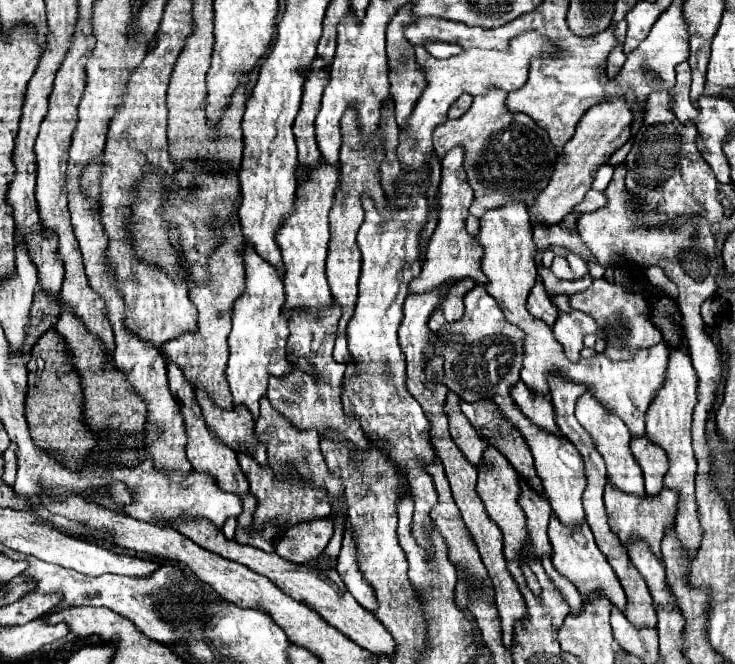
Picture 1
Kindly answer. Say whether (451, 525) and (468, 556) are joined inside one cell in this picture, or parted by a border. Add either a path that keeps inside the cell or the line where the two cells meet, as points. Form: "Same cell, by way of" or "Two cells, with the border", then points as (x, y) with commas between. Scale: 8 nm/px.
Same cell, by way of (457, 531)

